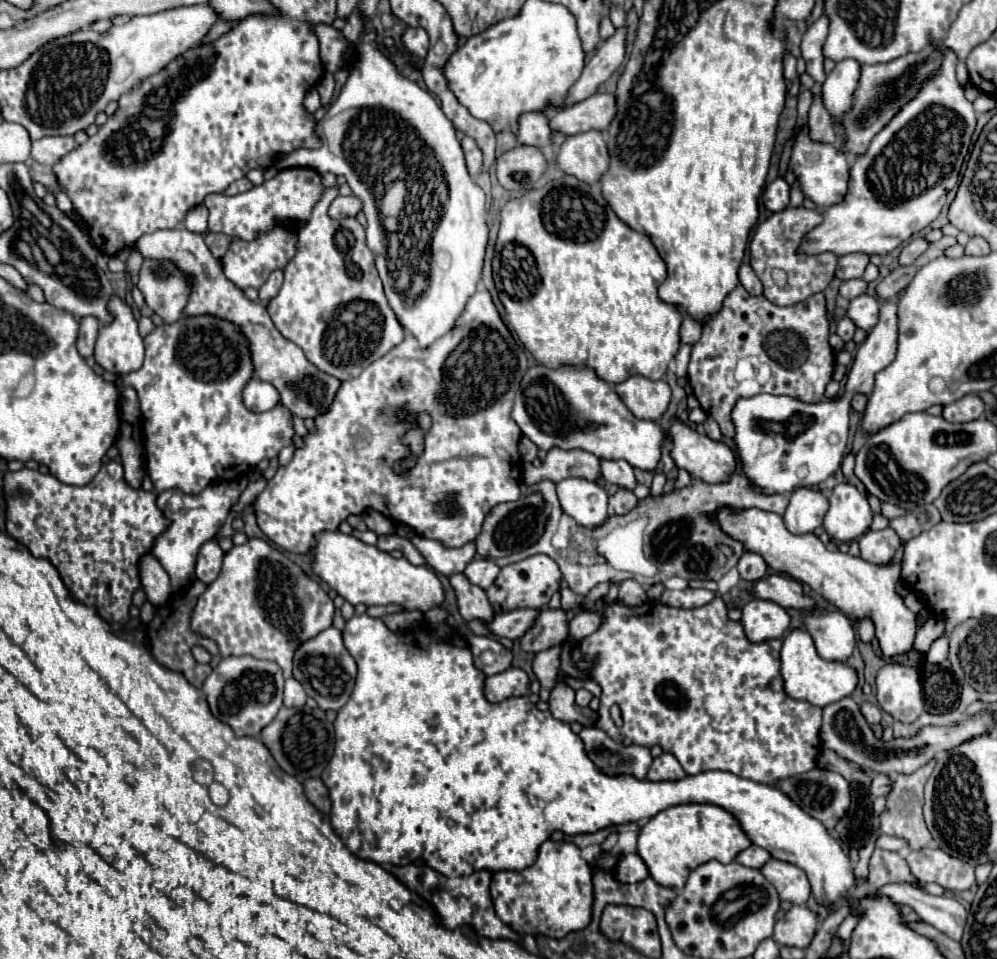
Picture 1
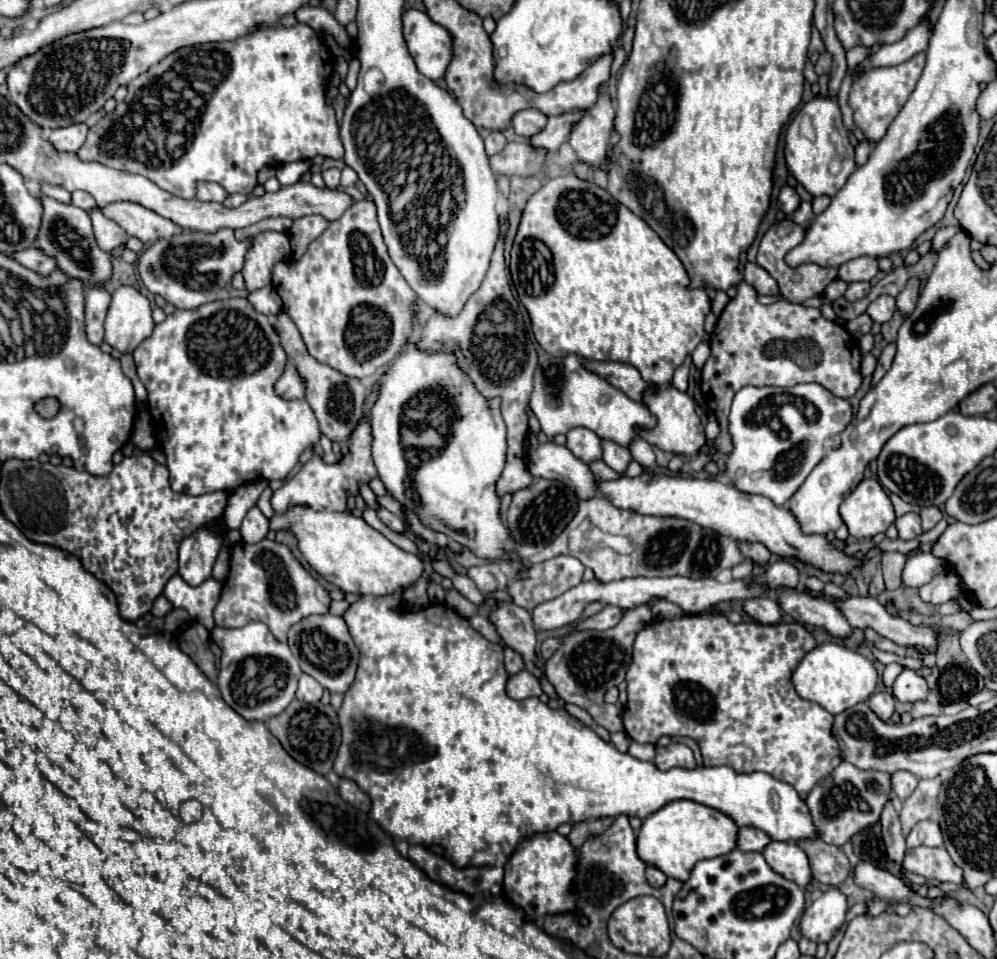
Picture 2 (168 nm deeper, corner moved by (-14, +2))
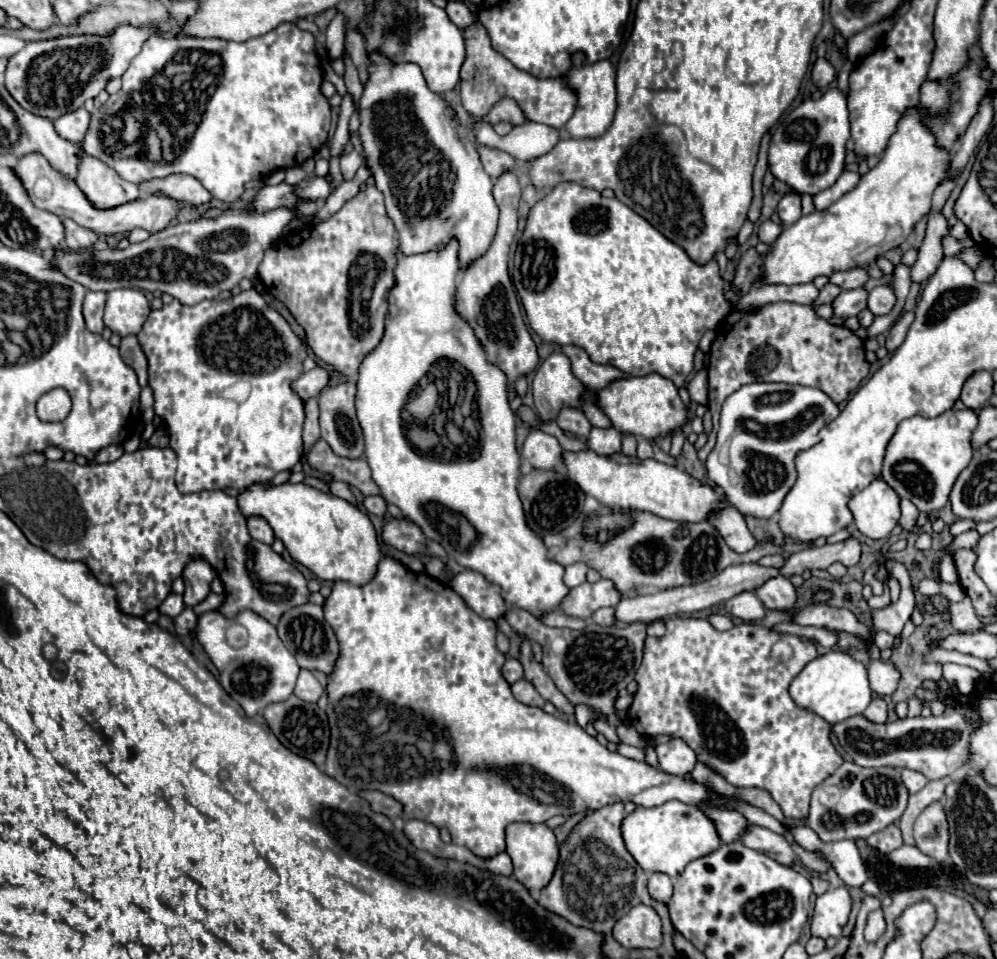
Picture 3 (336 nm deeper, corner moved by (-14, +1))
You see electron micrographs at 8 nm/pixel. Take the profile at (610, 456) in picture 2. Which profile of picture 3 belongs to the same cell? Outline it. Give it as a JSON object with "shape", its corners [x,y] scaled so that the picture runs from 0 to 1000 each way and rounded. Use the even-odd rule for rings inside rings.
{"shape":[[[594,445],[592,454],[590,454],[590,468],[596,468],[602,474],[610,474],[610,472],[620,472],[622,464],[624,464],[624,452],[618,447],[602,447],[602,445]]]}

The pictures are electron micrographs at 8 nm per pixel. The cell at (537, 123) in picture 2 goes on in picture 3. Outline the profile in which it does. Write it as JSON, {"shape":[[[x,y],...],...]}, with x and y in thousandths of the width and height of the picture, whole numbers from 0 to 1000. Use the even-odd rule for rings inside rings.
{"shape":[[[502,103],[497,109],[493,109],[493,114],[489,116],[489,120],[485,122],[485,126],[497,130],[502,126],[510,126],[514,130],[524,130],[528,128],[526,122],[522,122],[522,112],[518,109],[518,105],[514,103]]]}

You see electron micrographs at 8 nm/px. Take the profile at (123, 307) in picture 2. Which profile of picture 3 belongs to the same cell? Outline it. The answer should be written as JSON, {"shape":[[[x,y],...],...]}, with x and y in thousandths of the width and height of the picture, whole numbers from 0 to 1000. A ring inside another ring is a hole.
{"shape":[[[114,301],[108,306],[104,337],[112,347],[136,349],[148,333],[150,318],[140,301]]]}

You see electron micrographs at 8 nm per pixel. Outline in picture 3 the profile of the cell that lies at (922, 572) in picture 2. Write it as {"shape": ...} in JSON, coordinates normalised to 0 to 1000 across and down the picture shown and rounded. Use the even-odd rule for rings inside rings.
{"shape":[[[973,552],[973,554],[969,554],[969,556],[961,558],[961,560],[957,560],[957,564],[955,564],[953,570],[951,570],[951,577],[957,577],[957,575],[963,572],[963,570],[975,572],[975,570],[979,570],[981,564],[983,564],[983,556],[981,556],[979,552]]]}

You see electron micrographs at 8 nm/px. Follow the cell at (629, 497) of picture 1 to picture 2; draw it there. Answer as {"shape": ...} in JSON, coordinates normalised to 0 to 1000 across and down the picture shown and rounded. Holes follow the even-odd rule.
{"shape":[[[600,480],[600,482],[594,482],[592,484],[592,490],[602,498],[602,501],[620,501],[620,498],[624,498],[620,492],[616,492],[610,484],[606,484],[604,480]]]}

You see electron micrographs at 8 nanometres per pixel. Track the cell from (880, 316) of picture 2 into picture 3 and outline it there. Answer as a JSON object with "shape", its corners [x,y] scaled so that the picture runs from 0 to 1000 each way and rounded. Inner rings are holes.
{"shape":[[[883,297],[883,299],[877,299],[873,303],[873,310],[871,310],[871,322],[877,326],[877,328],[889,328],[895,324],[899,316],[899,308],[897,308],[897,301],[893,297]]]}

